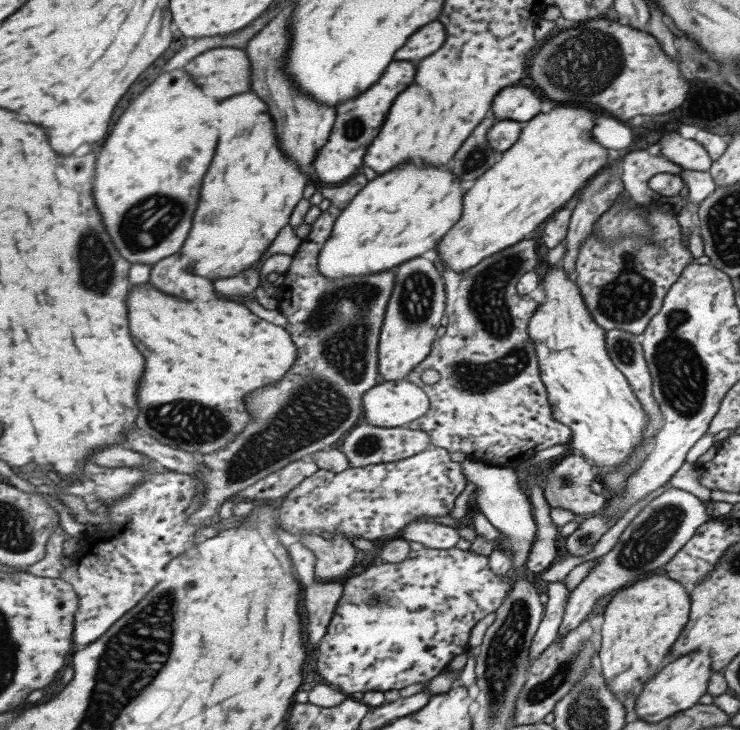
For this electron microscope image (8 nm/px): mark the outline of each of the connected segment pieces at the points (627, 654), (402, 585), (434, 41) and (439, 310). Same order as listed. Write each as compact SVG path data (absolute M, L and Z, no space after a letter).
M661 571L625 585L611 597L602 612L600 673L607 689L623 702L626 695L640 692L642 685L655 676L653 669L665 664L669 646L687 622L689 596L683 585Z
M423 547L414 558L367 567L342 584L343 591L326 634L317 644L315 672L323 682L335 685L345 696L355 692L399 691L428 681L446 670L455 656L467 652L471 629L483 616L499 608L511 584L510 574L497 576L491 572L487 556L456 547L447 550Z
M429 22L427 26L421 26L415 34L411 34L411 38L407 38L407 42L395 52L393 60L421 60L439 50L443 40L445 40L443 24Z
M413 258L395 268L395 286L387 300L377 345L377 372L383 380L401 380L430 354L435 332L443 325L444 283L435 266L425 258Z

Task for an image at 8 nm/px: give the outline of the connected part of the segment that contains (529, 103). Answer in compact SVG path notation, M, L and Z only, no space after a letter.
M509 85L491 102L491 114L495 120L511 120L515 122L530 121L541 110L539 98L525 86Z

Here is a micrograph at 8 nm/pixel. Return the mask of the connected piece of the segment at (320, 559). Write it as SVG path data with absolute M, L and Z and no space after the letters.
M299 533L299 542L307 546L315 556L315 578L332 582L355 564L355 547L343 533L333 533L329 540L320 535Z

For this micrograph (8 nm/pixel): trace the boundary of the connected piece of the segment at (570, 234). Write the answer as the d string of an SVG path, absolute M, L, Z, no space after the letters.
M611 168L601 170L578 193L578 203L571 210L566 230L565 254L563 254L563 271L573 275L575 257L581 243L592 232L595 220L601 217L613 204L617 194L624 192L620 176L611 174Z

